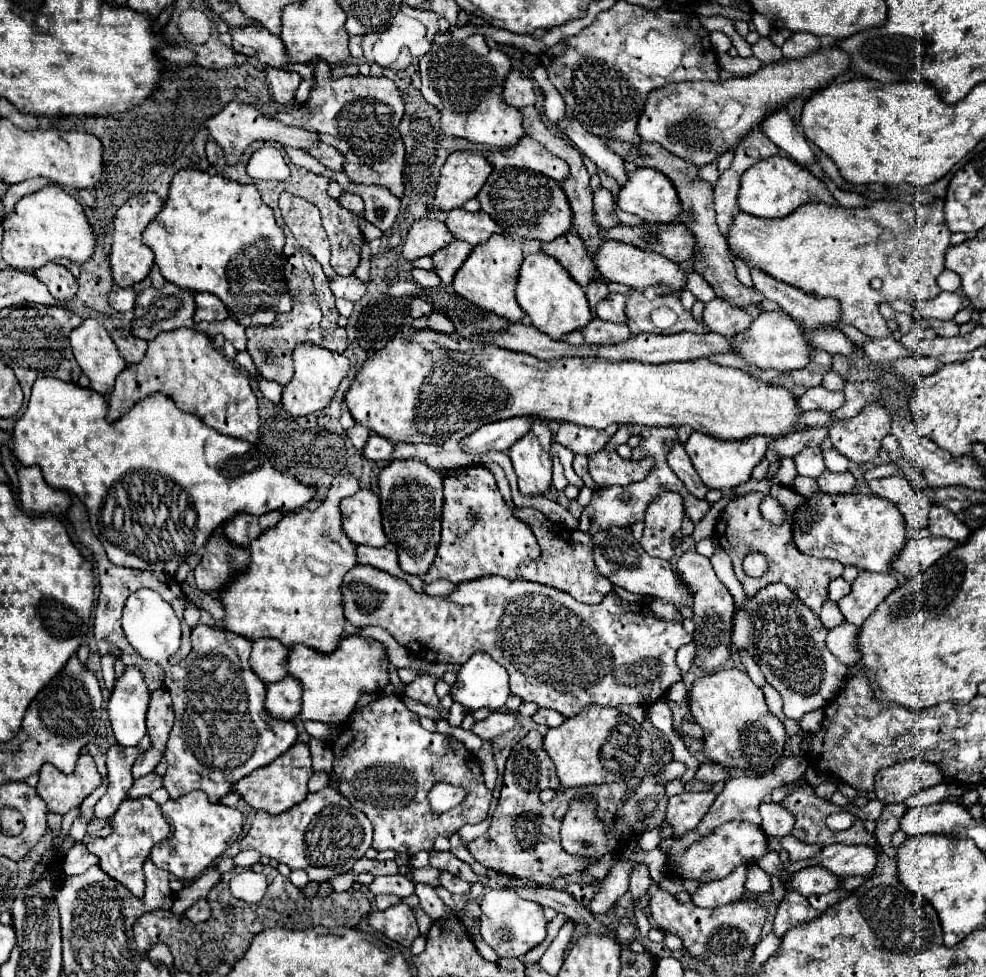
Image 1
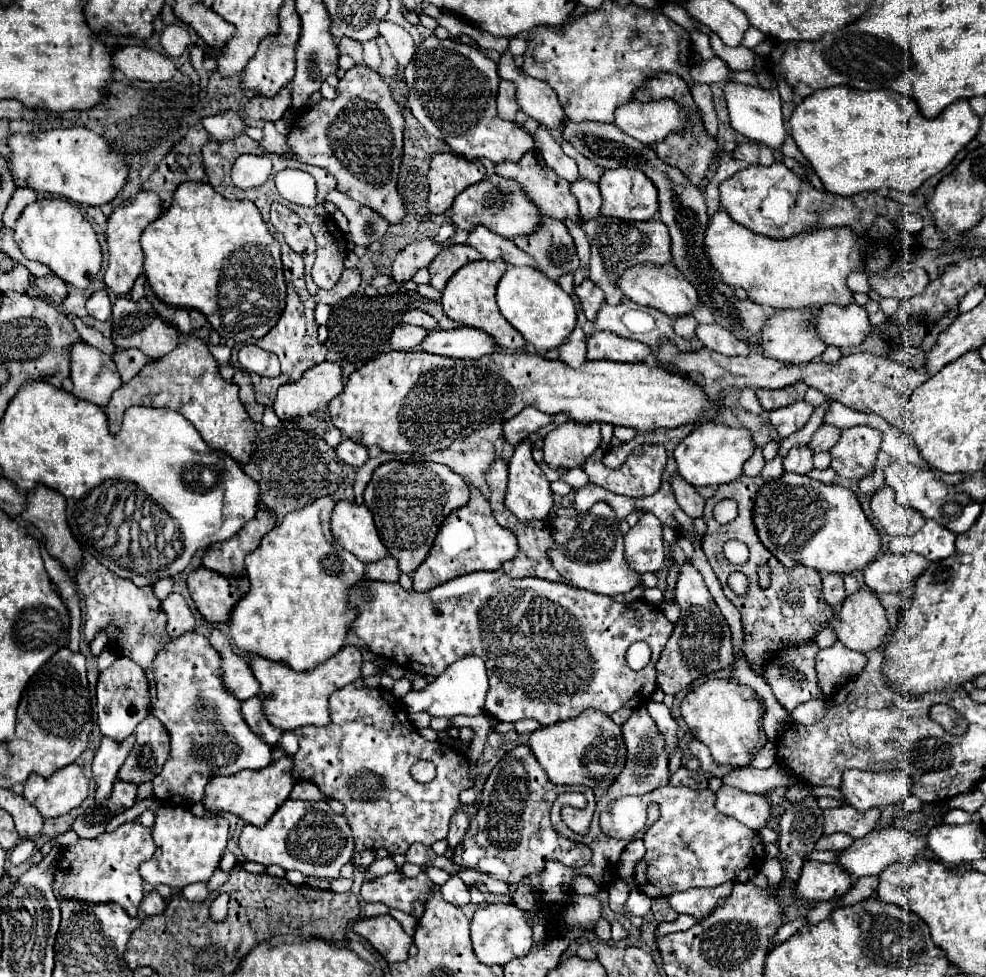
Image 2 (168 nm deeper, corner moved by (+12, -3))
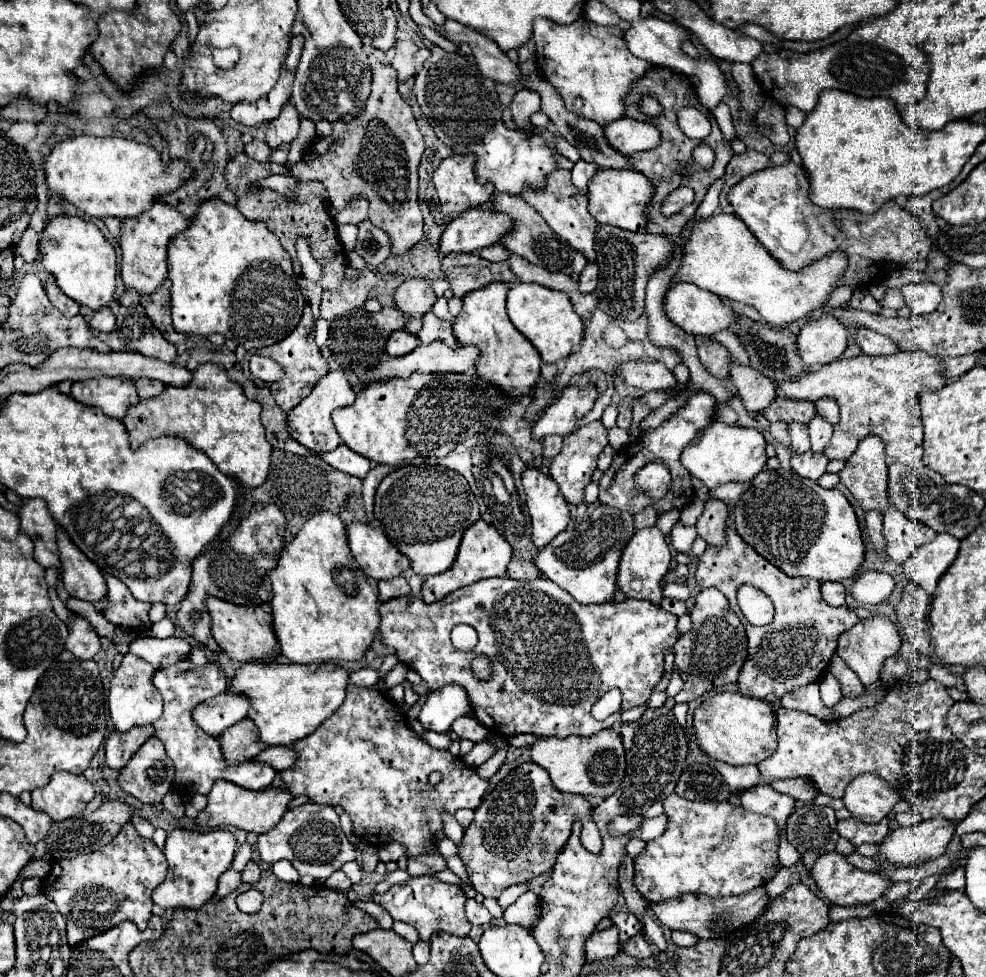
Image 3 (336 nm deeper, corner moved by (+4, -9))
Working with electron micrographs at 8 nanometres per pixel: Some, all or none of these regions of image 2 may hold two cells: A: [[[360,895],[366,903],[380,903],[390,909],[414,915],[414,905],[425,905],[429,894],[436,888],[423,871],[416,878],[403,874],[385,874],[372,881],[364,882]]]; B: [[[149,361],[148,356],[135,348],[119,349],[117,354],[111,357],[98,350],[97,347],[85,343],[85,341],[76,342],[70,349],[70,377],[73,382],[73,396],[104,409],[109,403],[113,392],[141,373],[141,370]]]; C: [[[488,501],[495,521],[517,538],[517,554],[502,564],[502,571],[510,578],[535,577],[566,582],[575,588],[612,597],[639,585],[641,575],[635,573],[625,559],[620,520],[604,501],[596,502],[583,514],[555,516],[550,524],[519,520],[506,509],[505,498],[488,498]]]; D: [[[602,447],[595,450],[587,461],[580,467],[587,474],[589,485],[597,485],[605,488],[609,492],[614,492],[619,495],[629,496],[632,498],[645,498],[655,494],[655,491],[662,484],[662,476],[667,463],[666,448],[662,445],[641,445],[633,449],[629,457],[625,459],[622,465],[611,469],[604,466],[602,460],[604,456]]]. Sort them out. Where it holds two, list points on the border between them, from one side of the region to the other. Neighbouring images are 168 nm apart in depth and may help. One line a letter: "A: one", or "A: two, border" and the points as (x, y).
A: one
B: two, border (112, 357), (111, 359), (119, 377), (124, 382)
C: two, border (549, 524), (553, 545), (547, 551), (547, 559), (566, 581)
D: one

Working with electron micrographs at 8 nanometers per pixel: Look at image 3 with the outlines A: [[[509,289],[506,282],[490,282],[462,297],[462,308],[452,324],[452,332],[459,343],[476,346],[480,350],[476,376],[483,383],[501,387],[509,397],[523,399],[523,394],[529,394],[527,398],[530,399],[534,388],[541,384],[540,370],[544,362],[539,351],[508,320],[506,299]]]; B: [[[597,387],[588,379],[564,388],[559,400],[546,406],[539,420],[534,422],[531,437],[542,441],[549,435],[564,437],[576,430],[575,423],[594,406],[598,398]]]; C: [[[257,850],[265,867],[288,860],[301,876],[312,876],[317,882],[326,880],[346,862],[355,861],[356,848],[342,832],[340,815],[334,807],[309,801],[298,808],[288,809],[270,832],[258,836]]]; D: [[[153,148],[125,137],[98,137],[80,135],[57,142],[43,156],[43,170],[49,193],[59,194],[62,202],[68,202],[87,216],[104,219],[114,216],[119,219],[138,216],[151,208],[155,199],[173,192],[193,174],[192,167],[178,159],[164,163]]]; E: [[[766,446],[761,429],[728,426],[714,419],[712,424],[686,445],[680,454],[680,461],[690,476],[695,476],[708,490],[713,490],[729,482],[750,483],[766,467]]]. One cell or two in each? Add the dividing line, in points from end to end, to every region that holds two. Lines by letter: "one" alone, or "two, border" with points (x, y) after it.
A: one
B: one
C: one
D: one
E: one

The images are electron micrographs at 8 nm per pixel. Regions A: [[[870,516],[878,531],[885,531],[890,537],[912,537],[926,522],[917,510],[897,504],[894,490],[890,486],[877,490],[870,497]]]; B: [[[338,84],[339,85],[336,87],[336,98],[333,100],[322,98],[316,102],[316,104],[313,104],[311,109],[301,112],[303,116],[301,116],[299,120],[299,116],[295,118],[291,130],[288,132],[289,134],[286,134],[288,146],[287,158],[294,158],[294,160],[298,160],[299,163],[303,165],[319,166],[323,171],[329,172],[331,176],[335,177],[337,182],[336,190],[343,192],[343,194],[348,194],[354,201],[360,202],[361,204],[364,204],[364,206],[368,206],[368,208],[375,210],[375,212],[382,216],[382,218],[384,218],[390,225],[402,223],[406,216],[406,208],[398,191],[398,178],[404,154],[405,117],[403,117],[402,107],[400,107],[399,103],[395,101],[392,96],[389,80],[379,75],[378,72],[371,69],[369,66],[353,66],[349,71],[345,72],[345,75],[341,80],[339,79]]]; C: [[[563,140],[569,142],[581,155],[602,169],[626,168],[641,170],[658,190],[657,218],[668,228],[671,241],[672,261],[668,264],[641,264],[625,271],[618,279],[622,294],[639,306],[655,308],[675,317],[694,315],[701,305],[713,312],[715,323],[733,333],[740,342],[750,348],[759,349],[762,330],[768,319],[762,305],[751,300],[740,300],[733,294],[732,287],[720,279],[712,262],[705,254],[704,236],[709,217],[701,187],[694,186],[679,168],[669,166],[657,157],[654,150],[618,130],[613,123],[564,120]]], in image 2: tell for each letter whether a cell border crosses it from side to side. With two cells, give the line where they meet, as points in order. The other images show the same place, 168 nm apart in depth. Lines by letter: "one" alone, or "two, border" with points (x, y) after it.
A: one
B: one
C: two, border (672, 261), (680, 273), (694, 287), (702, 304)

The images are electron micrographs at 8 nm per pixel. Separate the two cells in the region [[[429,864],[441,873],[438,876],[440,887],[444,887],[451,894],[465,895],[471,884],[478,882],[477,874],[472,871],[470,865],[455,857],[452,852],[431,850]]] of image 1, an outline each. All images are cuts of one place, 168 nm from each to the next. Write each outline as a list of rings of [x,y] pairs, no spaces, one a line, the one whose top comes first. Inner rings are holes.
[[[430,851],[429,864],[436,867],[440,873],[448,873],[455,878],[460,878],[473,884],[478,882],[477,874],[474,873],[467,863],[455,857],[452,852]]]
[[[441,873],[438,876],[438,881],[440,881],[440,887],[444,887],[447,891],[450,891],[451,894],[463,894],[469,892],[471,884],[460,878],[455,878],[455,876],[448,873]]]

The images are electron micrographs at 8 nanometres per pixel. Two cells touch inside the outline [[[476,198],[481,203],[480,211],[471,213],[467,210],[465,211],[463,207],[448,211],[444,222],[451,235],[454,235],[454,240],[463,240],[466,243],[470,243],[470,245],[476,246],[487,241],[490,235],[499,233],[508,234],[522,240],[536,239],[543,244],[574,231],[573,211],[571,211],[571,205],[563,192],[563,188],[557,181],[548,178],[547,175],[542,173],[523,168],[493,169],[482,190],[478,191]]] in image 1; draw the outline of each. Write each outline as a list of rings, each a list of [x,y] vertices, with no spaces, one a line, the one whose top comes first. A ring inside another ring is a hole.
[[[523,168],[493,169],[482,190],[478,191],[476,198],[481,203],[480,209],[490,215],[497,225],[500,225],[504,234],[514,238],[521,238],[522,240],[536,239],[543,244],[574,231],[573,211],[571,211],[571,205],[563,192],[563,188],[557,181],[542,173]]]
[[[457,207],[448,211],[444,222],[451,235],[454,235],[454,240],[463,240],[474,246],[487,241],[490,235],[504,234],[500,225],[482,210],[471,213]]]

